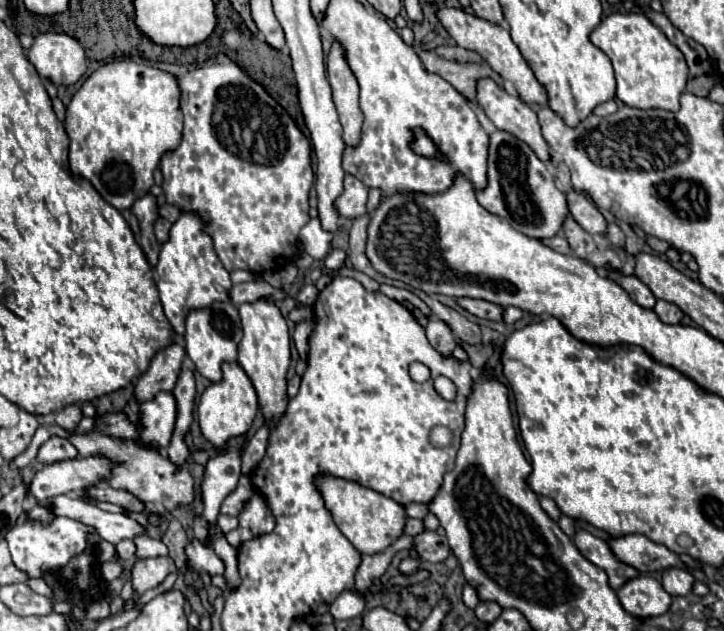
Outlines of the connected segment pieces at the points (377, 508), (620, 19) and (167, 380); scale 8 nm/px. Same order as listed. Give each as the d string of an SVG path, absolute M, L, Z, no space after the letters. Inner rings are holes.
M318 474L314 478L314 484L318 492L322 494L328 512L332 514L338 530L352 542L352 546L360 554L376 554L382 552L386 546L390 546L396 538L402 536L402 528L406 522L404 506L394 502L392 498L370 490L358 482L336 478L330 474Z
M610 14L600 22L598 28L590 34L590 40L600 48L612 62L616 72L618 90L616 96L626 106L650 110L670 110L678 112L680 94L684 92L688 80L688 64L682 52L666 38L666 34L644 14Z
M172 342L170 346L160 350L152 358L150 368L146 370L146 374L142 374L138 378L136 398L140 402L146 402L146 400L154 398L154 394L160 392L160 390L172 390L176 380L178 380L178 372L182 368L184 356L186 354L184 354L182 342Z

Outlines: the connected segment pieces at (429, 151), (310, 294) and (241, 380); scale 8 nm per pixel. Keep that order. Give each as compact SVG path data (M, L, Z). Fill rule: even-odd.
M414 130L414 142L412 142L414 152L418 152L420 156L434 156L438 154L434 148L434 142L422 132L422 130Z
M308 284L308 286L304 286L304 288L298 292L296 300L298 300L298 304L314 304L316 296L318 296L316 286L314 286L314 284Z
M238 362L224 364L222 372L224 372L222 382L208 386L204 390L204 394L202 394L202 398L200 398L200 404L198 404L200 430L202 430L204 438L214 448L226 448L226 444L230 442L230 438L244 436L250 430L250 426L254 422L254 416L258 412L256 390L254 390L250 378L246 376L246 372L242 370L242 366Z

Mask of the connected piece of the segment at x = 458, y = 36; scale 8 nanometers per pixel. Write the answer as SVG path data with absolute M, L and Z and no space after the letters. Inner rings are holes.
M446 6L438 8L436 10L436 18L448 30L448 34L456 40L458 46L468 48L468 50L476 50L492 66L492 70L496 70L502 78L508 78L514 84L516 92L524 100L538 102L538 104L546 102L546 90L540 86L540 82L536 80L534 72L530 70L530 66L526 64L524 56L520 54L518 46L512 42L508 28L504 28L500 24L492 24L492 22L488 22L488 20L476 16L476 14L466 12L464 8L446 8Z

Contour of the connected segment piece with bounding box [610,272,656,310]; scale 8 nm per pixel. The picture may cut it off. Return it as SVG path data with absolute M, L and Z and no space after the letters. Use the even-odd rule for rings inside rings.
M610 272L610 278L612 280L616 280L628 294L630 294L630 298L638 304L638 306L642 306L642 308L648 308L648 310L652 310L654 306L656 306L656 298L654 298L654 294L650 292L650 288L646 286L646 284L642 284L636 276L622 276L622 274L614 274L614 272Z

